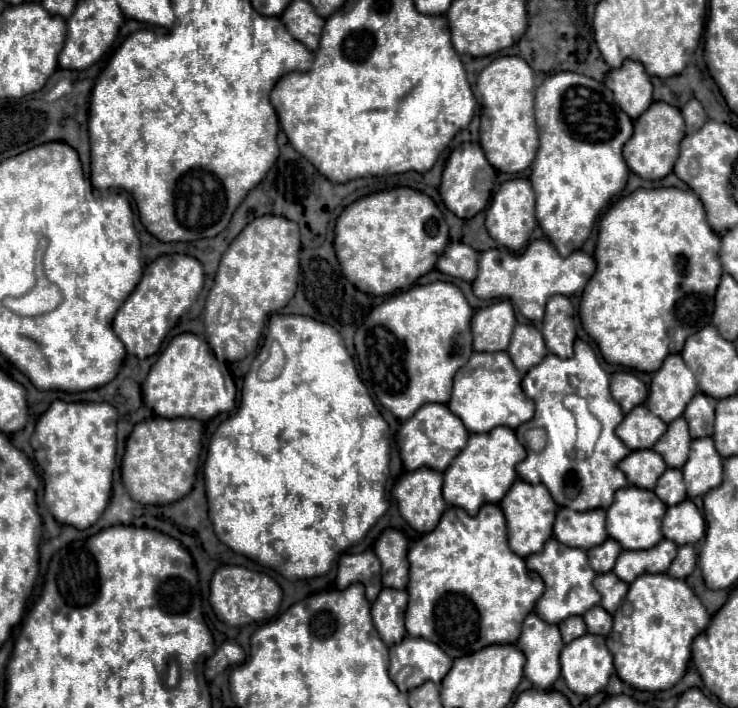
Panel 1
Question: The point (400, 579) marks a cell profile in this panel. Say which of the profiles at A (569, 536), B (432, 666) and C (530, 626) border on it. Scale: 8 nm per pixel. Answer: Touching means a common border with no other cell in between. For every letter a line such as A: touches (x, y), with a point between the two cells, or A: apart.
A: apart
B: apart
C: apart

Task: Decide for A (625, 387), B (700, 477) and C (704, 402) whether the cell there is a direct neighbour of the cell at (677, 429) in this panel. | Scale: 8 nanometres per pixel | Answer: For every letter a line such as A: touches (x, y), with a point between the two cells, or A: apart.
A: apart
B: touches (688, 454)
C: touches (688, 427)

